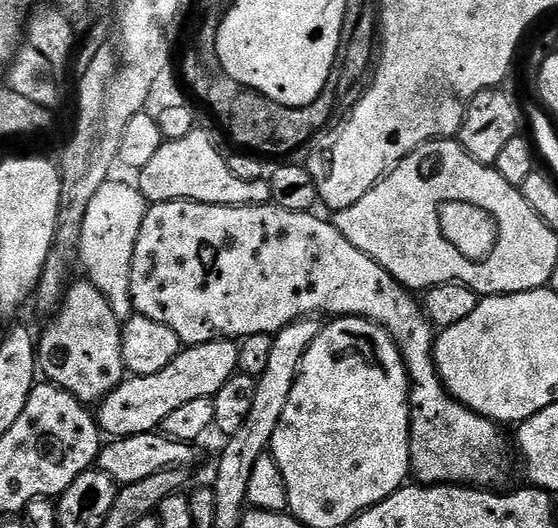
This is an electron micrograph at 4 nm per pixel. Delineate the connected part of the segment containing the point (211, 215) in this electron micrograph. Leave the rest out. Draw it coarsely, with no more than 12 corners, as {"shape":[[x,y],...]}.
{"shape":[[149,207],[137,316],[181,345],[360,316],[412,385],[410,469],[485,490],[501,425],[454,400],[411,291],[331,219]]}

